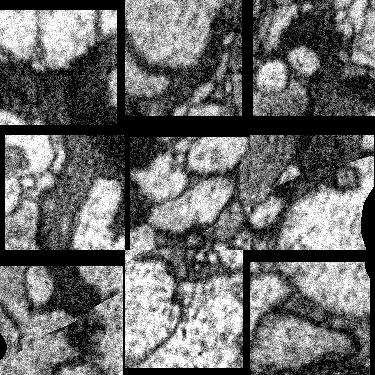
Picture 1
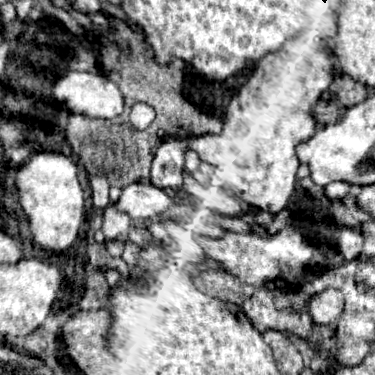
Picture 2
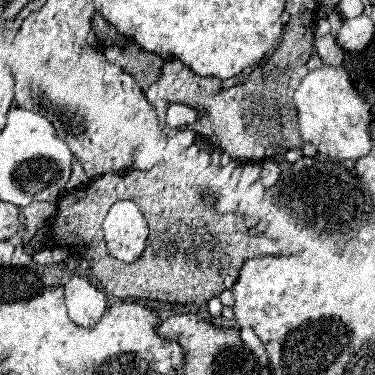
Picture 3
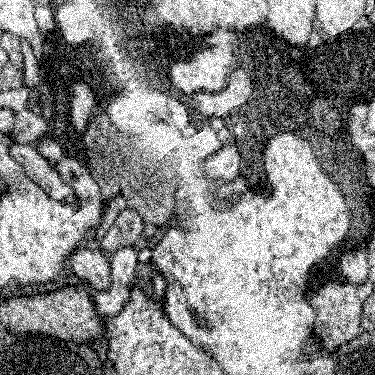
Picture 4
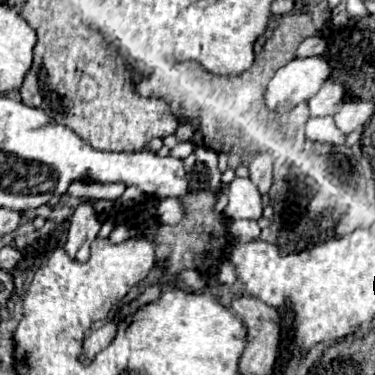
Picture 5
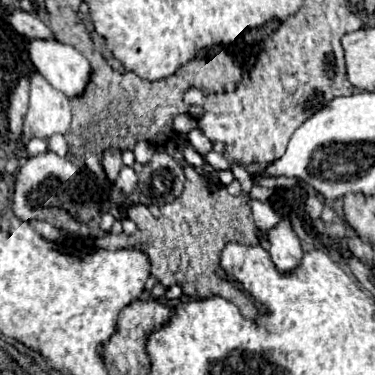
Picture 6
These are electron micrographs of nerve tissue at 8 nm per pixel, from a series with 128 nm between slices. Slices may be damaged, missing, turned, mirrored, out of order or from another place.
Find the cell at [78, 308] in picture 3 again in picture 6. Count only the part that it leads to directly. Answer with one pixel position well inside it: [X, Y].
[286, 252]

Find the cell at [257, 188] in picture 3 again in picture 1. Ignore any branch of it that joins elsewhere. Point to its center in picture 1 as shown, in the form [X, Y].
[232, 254]

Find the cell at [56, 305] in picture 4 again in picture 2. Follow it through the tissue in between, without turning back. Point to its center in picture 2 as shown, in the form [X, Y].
[85, 333]

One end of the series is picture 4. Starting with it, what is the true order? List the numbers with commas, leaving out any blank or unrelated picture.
4, 1, 2, 5, 6, 3

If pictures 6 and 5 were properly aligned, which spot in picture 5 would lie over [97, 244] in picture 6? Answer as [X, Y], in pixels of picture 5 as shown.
[283, 241]

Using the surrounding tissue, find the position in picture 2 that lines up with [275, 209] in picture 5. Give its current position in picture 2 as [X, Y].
[86, 224]

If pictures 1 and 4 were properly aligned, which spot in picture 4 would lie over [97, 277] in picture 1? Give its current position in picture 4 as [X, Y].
[294, 248]

